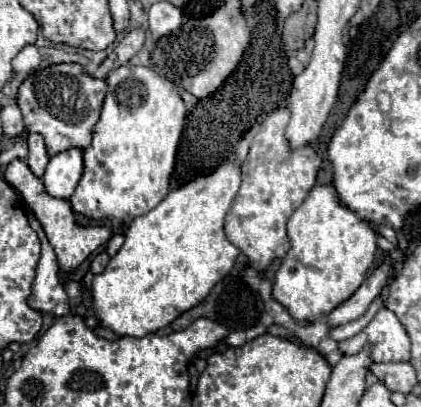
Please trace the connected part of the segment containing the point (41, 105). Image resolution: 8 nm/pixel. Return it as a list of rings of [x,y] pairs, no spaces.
[[[56,64],[34,72],[24,80],[18,94],[18,106],[30,132],[38,132],[46,140],[50,156],[68,148],[86,148],[92,142],[92,128],[100,118],[106,96],[106,80],[92,78],[78,64]]]

